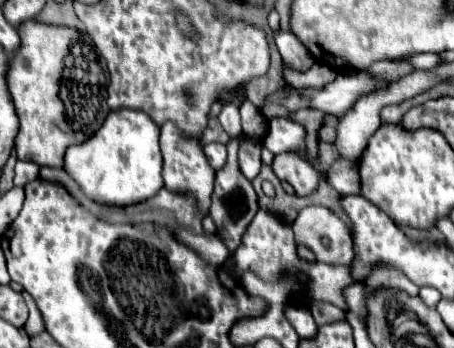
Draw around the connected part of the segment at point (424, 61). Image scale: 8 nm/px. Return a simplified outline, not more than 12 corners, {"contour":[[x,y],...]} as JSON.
{"contour":[[430,53],[410,55],[400,63],[412,69],[434,69],[438,55]]}

